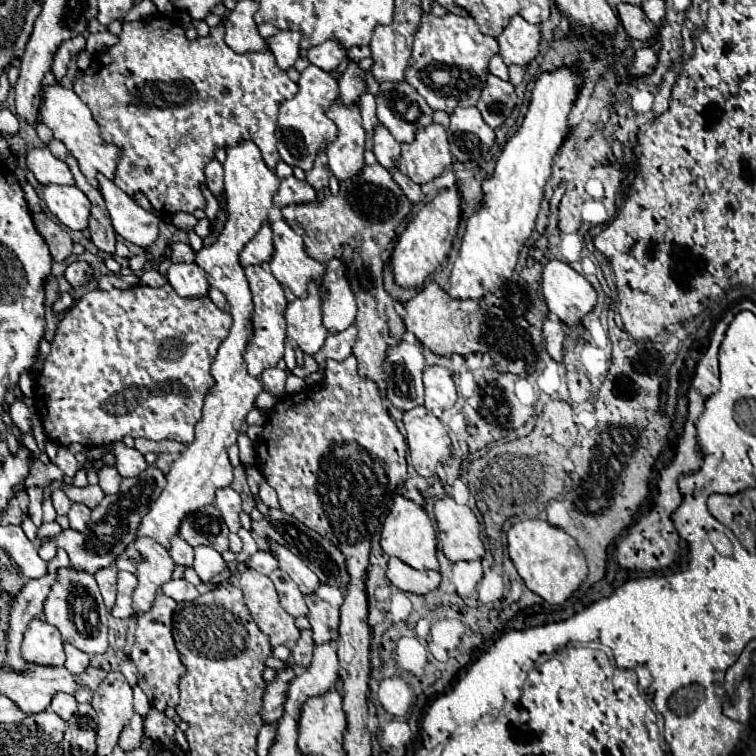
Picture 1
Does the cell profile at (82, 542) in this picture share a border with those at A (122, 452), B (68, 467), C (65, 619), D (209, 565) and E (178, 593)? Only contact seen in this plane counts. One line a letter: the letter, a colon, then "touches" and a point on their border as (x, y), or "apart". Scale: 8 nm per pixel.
A: touches (135, 476)
B: apart
C: touches (81, 569)
D: apart
E: apart

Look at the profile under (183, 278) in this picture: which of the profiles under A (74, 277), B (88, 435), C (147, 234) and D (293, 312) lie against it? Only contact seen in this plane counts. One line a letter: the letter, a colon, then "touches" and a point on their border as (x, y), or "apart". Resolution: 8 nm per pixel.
A: apart
B: touches (184, 296)
C: apart
D: apart

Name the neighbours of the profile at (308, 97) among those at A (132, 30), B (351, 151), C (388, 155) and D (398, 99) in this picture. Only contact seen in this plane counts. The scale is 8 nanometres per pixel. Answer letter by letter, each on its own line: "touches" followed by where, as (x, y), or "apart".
A: touches (277, 119)
B: touches (332, 122)
C: apart
D: apart

